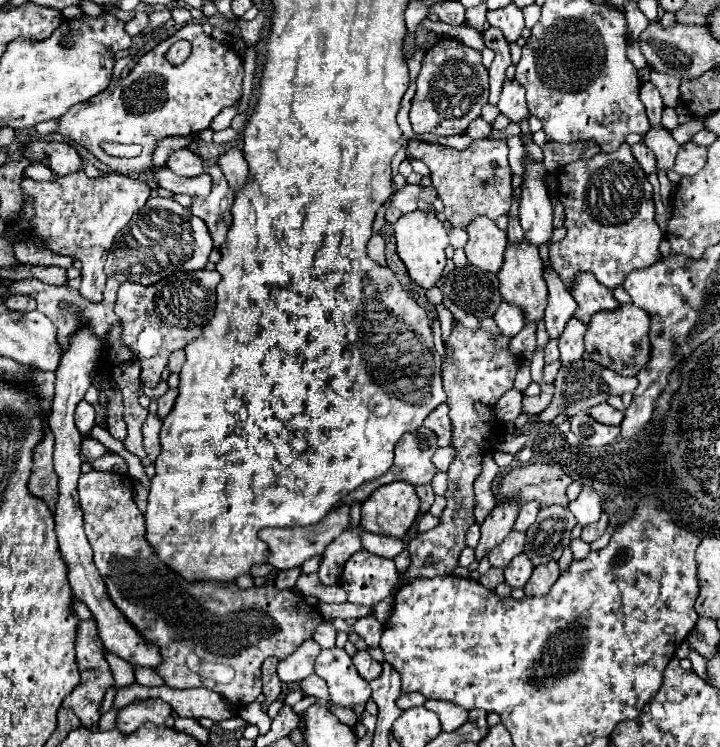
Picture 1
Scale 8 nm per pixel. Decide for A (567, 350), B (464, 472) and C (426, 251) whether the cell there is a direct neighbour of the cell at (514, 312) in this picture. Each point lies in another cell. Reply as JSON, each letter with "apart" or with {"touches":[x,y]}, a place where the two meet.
{"A":"apart","B":{"touches":[499,328]},"C":"apart"}

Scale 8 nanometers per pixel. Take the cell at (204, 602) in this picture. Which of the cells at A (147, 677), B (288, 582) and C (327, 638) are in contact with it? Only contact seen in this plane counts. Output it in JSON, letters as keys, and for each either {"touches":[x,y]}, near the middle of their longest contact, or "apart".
{"A":{"touches":[158,676]},"B":{"touches":[276,586]},"C":{"touches":[317,627]}}

